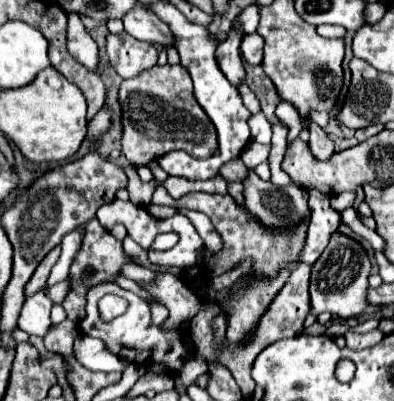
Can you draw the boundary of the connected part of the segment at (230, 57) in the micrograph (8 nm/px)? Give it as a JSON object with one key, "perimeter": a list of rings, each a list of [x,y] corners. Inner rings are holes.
{"perimeter":[[[231,31],[227,41],[217,45],[215,51],[215,59],[219,63],[219,69],[223,71],[223,75],[231,81],[231,85],[239,87],[245,85],[245,67],[243,67],[243,59],[239,55],[239,43],[241,43],[241,33],[239,31]]]}

